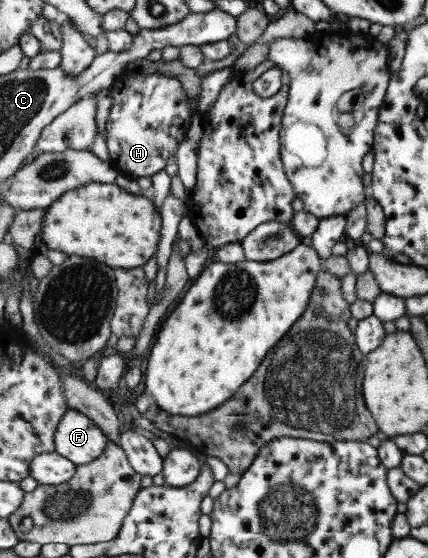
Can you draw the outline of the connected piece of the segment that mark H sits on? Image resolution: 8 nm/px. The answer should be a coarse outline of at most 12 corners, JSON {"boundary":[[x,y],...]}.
{"boundary":[[238,71],[201,82],[197,107],[180,78],[124,79],[106,123],[121,173],[168,167],[194,116],[205,117]]}

